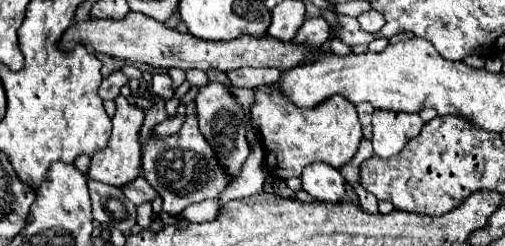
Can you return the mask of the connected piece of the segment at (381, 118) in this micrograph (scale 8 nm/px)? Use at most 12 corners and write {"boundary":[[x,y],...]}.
{"boundary":[[375,110],[373,150],[391,158],[419,134],[419,114]]}

